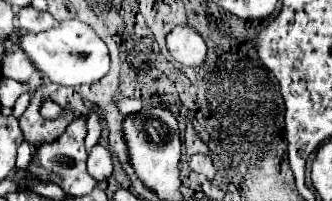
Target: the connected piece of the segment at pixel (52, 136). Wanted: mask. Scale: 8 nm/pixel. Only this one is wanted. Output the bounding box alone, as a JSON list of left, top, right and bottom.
[20,92,72,148]

